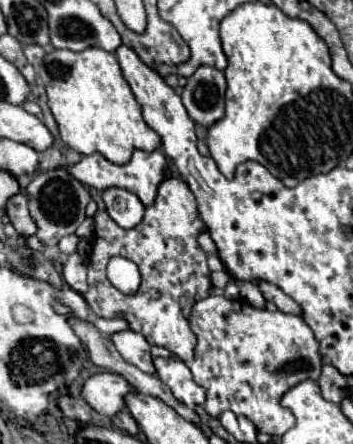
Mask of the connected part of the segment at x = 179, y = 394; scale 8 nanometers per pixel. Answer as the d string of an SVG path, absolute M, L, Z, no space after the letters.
M157 357L153 359L153 363L157 369L157 377L173 391L175 399L185 403L187 407L205 403L205 389L193 381L191 371L183 361Z

